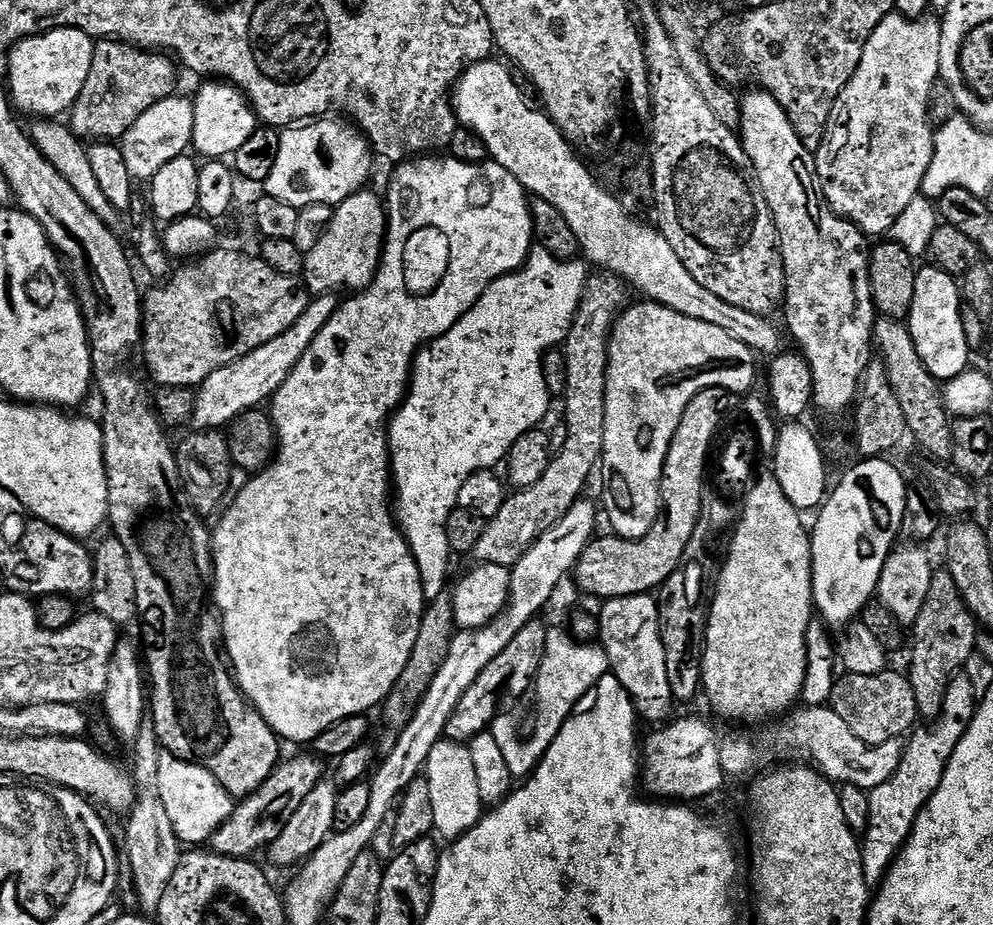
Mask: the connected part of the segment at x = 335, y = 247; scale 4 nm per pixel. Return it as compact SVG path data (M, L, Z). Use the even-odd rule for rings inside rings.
M368 191L355 192L350 198L335 205L330 226L322 234L322 238L318 238L314 248L306 253L302 279L312 294L332 294L337 291L335 288L349 288L349 293L359 294L372 285L372 279L380 268L380 257L386 239L386 206L374 193Z

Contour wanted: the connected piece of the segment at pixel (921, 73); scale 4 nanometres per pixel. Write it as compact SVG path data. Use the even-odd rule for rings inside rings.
M899 14L886 17L874 34L870 34L866 50L862 50L862 62L858 62L854 78L838 94L826 134L820 147L815 149L819 189L825 200L837 216L860 225L861 232L869 238L888 234L899 215L921 195L923 179L934 158L936 137L928 103L933 86L942 76L941 27L941 21L932 14L925 14L919 20L909 20Z

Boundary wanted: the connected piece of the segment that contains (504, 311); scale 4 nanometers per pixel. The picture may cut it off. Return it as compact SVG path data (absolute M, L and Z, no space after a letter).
M533 247L528 253L528 259L524 261L522 268L517 268L509 276L503 276L501 280L496 280L478 298L476 305L459 320L453 328L446 334L442 334L437 340L420 349L416 354L412 365L412 378L408 386L408 391L404 397L403 404L396 409L391 417L388 426L388 443L391 449L391 475L394 477L394 496L400 499L400 524L404 536L408 539L408 544L412 547L412 556L416 559L416 564L420 567L420 577L424 587L424 599L431 602L437 600L439 596L445 595L448 584L448 556L453 555L453 550L448 544L448 519L452 511L458 507L456 499L462 490L462 482L470 478L470 474L495 469L496 463L503 461L507 457L508 451L522 438L522 434L529 432L531 428L539 428L548 416L548 407L552 400L548 397L548 380L544 377L544 368L540 365L540 359L544 356L547 348L563 345L572 329L572 323L576 317L576 311L580 305L580 300L584 296L584 286L590 279L590 268L587 263L579 259L559 260L554 254L550 254L544 248Z

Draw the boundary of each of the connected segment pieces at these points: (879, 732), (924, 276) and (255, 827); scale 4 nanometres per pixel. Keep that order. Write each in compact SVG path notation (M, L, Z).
M885 670L878 674L841 675L832 688L830 707L838 714L838 718L842 718L842 722L846 722L846 726L850 726L854 738L858 738L867 744L881 744L882 742L907 737L907 732L915 726L916 720L918 721L912 683L909 682L907 675L903 671L891 672L891 670Z
M921 267L916 273L914 306L906 323L928 373L937 381L947 382L961 376L970 364L970 351L963 334L962 318L959 317L962 292L957 281L943 269L927 267Z
M309 754L287 760L276 765L270 778L256 793L233 807L232 817L212 835L211 851L219 852L222 856L247 859L254 856L256 848L263 849L278 838L278 834L284 828L285 819L292 816L294 810L298 810L298 806L302 806L302 802L310 794L313 787L310 782L320 782L325 779L325 761L321 757Z

